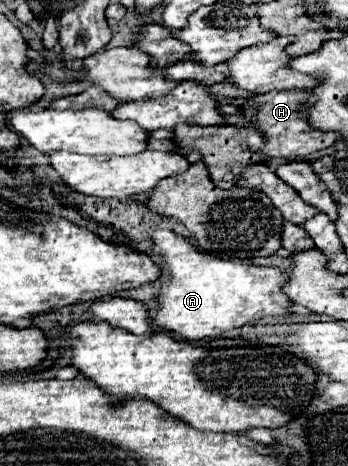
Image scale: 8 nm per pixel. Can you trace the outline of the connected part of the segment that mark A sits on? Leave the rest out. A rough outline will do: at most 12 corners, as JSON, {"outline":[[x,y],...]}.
{"outline":[[156,230],[154,326],[194,342],[292,314],[280,268]]}

